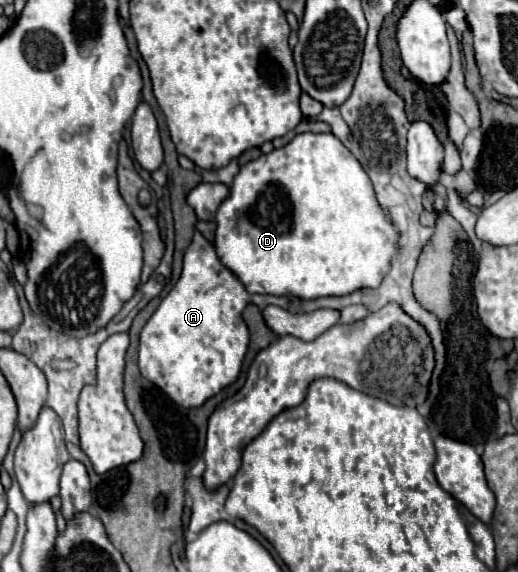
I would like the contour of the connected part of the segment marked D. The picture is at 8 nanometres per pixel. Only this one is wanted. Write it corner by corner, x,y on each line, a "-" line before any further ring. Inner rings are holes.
302,133
302,135
296,135
282,149
274,149
272,153
260,155
258,159
246,163
240,169
240,173
234,177
234,183
230,187
230,197
220,205
215,223
218,223
214,238
216,253
220,255
222,263
232,273
238,275
238,279
244,283
248,293
296,295
304,301
312,301
312,299
320,299
320,297
344,297
344,295
350,295
350,293
354,293
358,289
366,289
366,287
374,289
374,287
380,287
382,279
386,277
386,273
390,269
390,259
398,251
398,231
394,231
394,225
386,219
386,213
382,211
382,207
380,207
380,203
374,195
374,187
370,183
370,177
366,175
366,171
362,169
358,159
332,133
320,133
320,135
-
232,233
236,233
236,239
228,239
228,235
232,235

